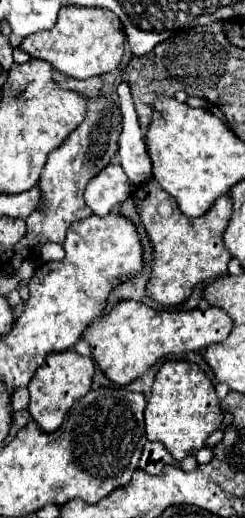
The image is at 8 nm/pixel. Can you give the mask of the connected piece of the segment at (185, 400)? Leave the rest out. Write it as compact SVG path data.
M168 360L162 364L152 386L144 418L148 440L162 442L174 460L184 460L198 452L224 420L210 378L196 364L186 360Z

